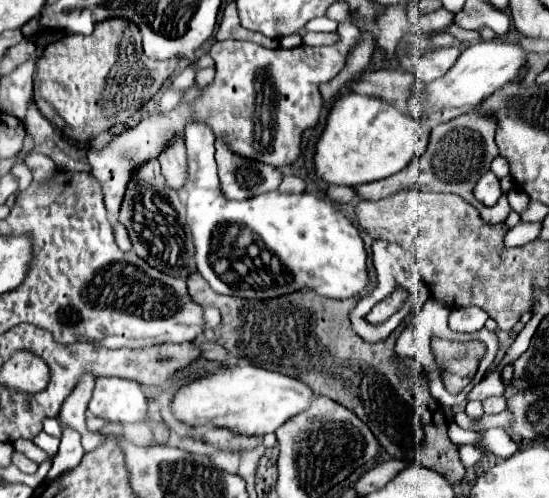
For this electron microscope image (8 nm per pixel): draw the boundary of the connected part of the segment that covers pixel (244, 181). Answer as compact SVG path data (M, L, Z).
M219 140L215 148L221 190L229 200L247 200L271 192L281 184L283 176L277 168L261 162L251 162L229 152L225 140Z

